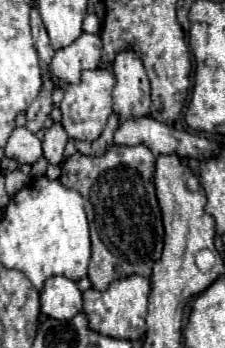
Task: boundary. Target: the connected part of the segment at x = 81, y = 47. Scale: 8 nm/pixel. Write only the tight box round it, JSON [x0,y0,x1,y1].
[52,33,102,83]

